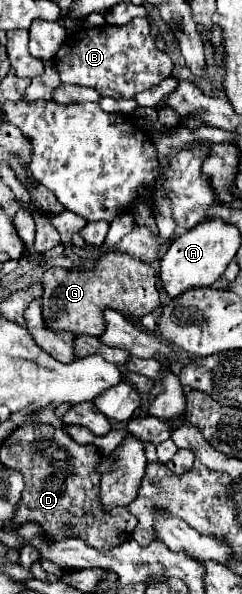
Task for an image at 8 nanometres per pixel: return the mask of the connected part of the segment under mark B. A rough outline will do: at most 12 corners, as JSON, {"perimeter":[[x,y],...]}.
{"perimeter":[[145,17],[71,33],[63,83],[133,99],[171,77]]}

